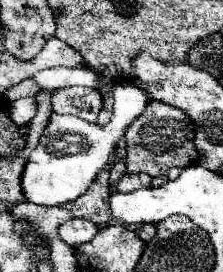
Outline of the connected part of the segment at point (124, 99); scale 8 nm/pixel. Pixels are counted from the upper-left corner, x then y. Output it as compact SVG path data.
M117 83L113 87L113 99L113 117L107 125L87 123L71 115L51 115L49 125L45 127L37 149L31 153L21 177L27 201L33 201L35 205L63 205L75 201L87 193L101 171L113 167L119 139L131 127L131 121L135 121L135 117L139 117L139 113L143 113L151 103L151 97L147 97L147 93L143 93L135 83Z

